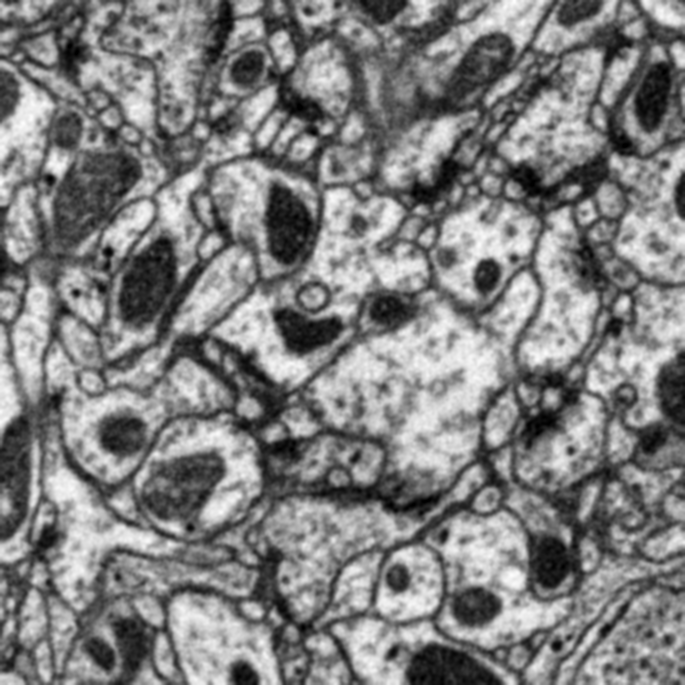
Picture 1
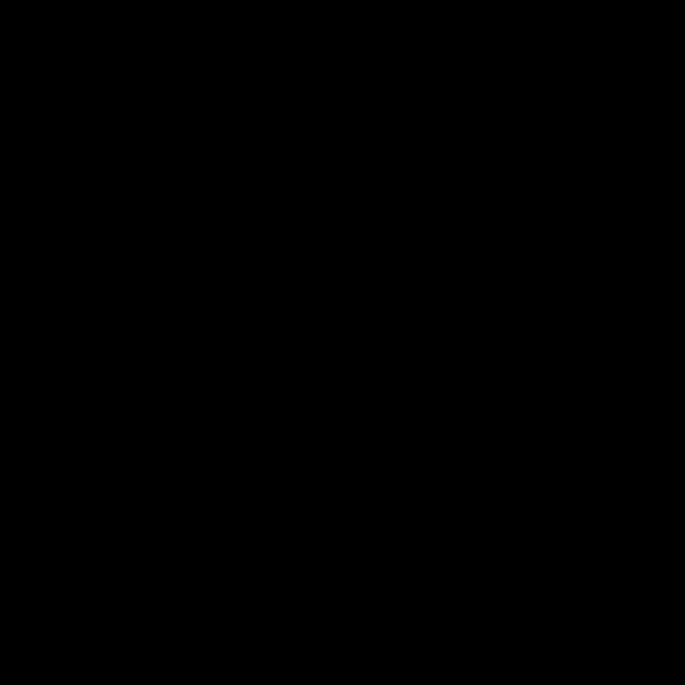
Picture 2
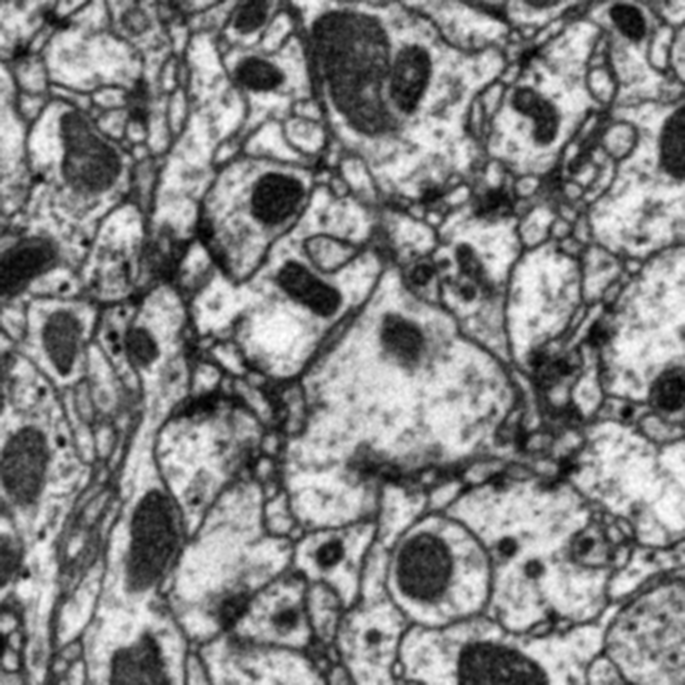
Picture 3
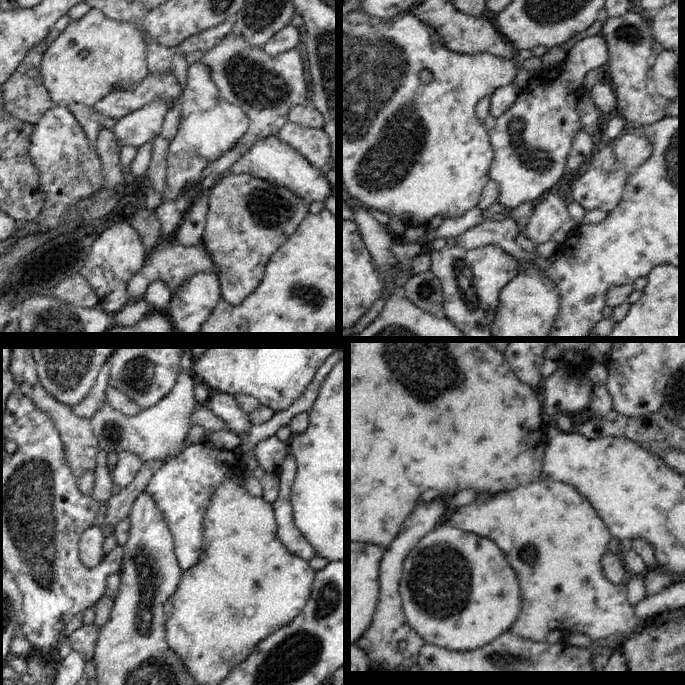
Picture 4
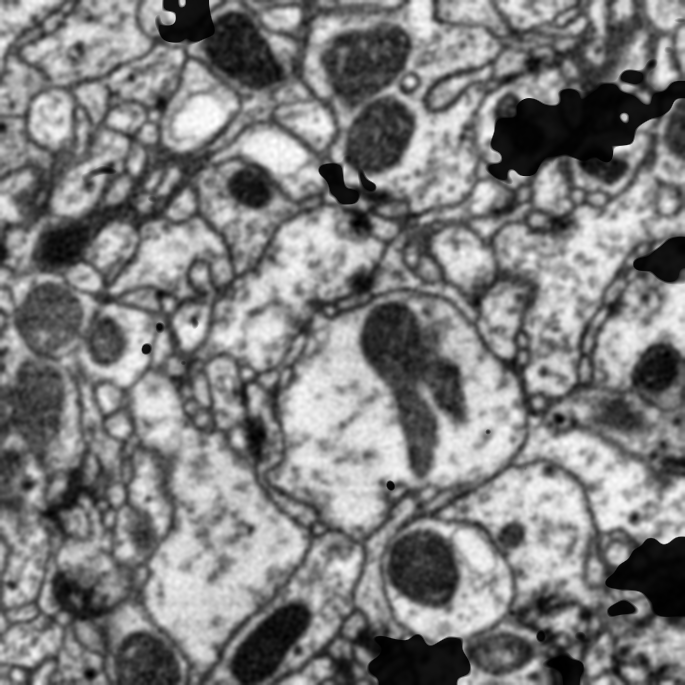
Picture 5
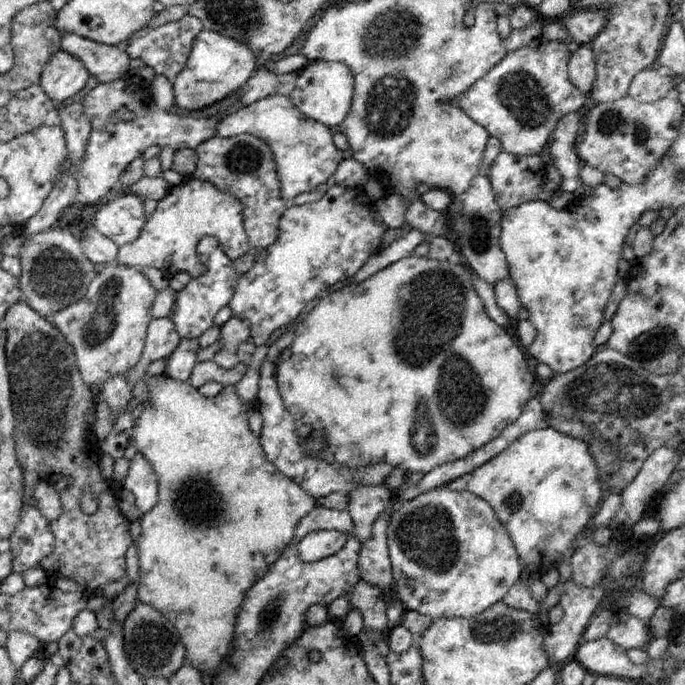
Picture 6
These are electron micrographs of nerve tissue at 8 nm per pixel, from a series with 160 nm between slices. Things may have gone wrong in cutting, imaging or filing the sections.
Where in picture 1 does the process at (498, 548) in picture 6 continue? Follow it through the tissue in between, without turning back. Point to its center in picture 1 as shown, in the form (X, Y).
(411, 589)

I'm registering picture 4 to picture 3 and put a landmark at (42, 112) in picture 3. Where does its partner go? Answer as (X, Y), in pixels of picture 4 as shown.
(45, 125)

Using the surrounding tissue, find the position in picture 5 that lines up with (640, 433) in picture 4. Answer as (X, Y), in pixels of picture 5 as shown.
(624, 418)

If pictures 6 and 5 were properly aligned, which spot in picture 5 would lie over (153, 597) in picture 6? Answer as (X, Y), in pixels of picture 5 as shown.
(149, 627)

